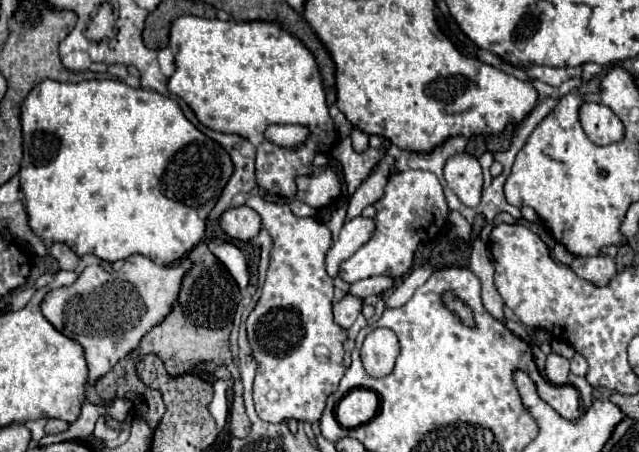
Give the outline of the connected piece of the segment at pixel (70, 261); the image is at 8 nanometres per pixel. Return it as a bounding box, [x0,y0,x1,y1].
[49,243,79,271]

